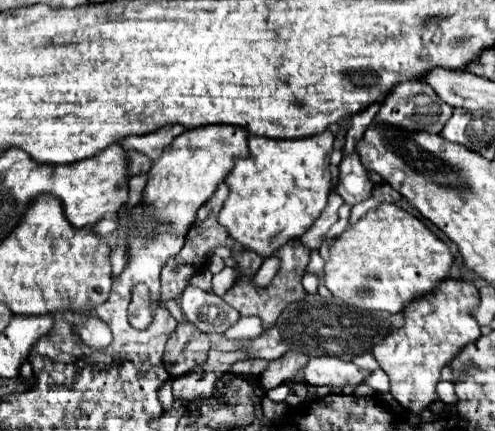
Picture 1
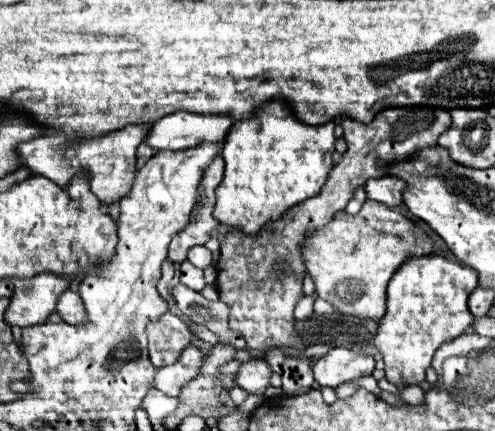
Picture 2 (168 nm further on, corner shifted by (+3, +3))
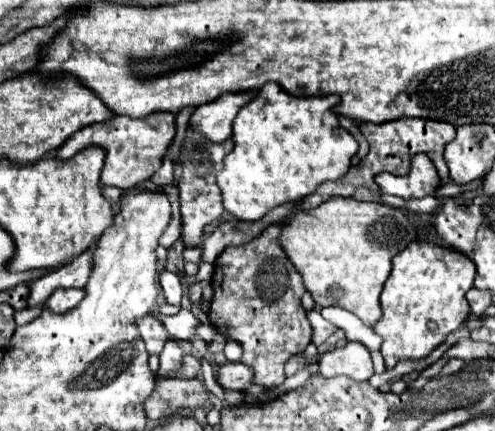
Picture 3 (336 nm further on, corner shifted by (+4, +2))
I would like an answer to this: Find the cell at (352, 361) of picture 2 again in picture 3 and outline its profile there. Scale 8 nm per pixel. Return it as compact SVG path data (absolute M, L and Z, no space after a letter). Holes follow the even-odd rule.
M348 343L344 347L336 347L326 351L318 359L322 377L346 375L354 381L366 381L374 375L374 365L370 351L362 343Z

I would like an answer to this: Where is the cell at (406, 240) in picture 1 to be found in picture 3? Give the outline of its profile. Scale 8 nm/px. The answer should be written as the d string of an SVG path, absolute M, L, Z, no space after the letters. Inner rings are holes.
M334 197L312 211L296 213L284 225L280 245L302 273L306 289L320 307L342 307L372 327L382 317L378 297L390 275L392 257L416 239L416 229L400 209Z

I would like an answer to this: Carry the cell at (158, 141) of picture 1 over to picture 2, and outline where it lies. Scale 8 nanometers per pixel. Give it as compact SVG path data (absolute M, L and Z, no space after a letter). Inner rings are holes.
M175 112L157 120L145 142L157 150L187 150L205 142L217 144L225 140L233 122L233 118L221 114L207 116L193 112Z

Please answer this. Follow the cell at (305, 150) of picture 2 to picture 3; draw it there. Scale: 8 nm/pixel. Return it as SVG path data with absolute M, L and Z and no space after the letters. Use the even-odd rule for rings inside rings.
M268 83L256 93L256 97L240 109L232 125L234 149L224 159L224 169L216 183L222 191L224 209L240 221L258 221L270 209L286 203L300 201L316 191L326 181L338 181L350 169L350 157L358 151L356 139L338 125L332 107L340 101L336 95L328 97L292 97L280 85Z

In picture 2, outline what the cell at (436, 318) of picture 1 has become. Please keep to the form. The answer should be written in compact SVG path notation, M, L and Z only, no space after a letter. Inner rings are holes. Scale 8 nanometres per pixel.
M419 256L405 260L399 270L393 274L387 286L387 312L379 320L377 334L373 338L373 344L379 348L385 360L385 378L395 384L397 388L403 388L407 384L419 384L425 380L425 370L429 368L435 350L447 342L457 338L459 334L471 330L473 316L467 308L469 292L477 288L477 272L469 266L463 266L459 262L447 260L443 256Z

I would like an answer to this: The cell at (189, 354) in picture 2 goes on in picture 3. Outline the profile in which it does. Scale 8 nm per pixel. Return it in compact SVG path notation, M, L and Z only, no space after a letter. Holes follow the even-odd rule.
M168 341L166 347L164 347L164 351L160 353L160 369L158 369L160 377L156 377L156 381L168 379L170 373L180 371L182 359L184 359L184 351L180 349L180 345L176 341Z

